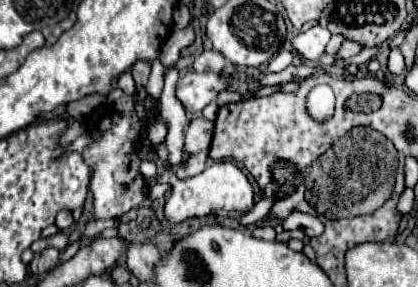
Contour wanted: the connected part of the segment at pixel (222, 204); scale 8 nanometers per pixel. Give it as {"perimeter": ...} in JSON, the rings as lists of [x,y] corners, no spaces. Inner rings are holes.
{"perimeter":[[[215,161],[203,173],[183,179],[183,181],[177,179],[173,183],[173,189],[165,203],[165,215],[169,221],[175,221],[175,223],[185,221],[189,217],[203,217],[203,215],[238,219],[253,205],[255,205],[255,193],[253,193],[253,187],[251,187],[247,175],[231,161]]]}

